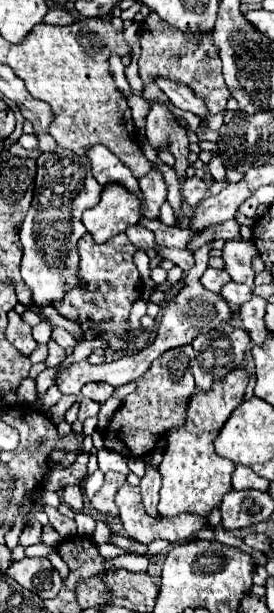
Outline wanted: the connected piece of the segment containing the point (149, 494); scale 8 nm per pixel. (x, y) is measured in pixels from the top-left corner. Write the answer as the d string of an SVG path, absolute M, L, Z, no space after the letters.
M143 456L141 460L147 464L147 474L141 478L141 494L143 494L143 506L149 516L159 518L157 502L159 502L159 488L161 488L161 474L149 466L151 456Z

